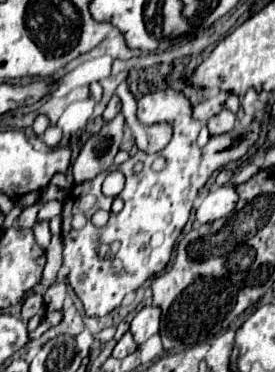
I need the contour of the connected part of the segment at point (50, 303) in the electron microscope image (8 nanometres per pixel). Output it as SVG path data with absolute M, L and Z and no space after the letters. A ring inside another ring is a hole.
M64 283L48 287L48 291L44 293L46 311L60 311L62 303L64 303L64 297L66 297L66 285Z

